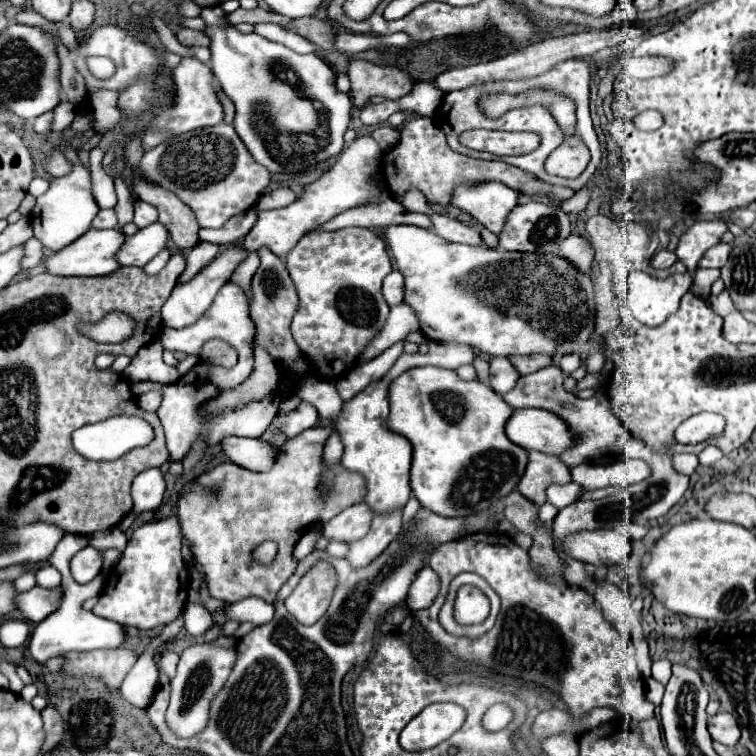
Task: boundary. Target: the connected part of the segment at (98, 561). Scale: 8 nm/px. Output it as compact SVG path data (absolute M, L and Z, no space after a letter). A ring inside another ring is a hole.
M86 546L72 558L70 568L72 568L72 576L78 584L88 584L92 578L98 576L98 572L102 568L102 552L92 546Z

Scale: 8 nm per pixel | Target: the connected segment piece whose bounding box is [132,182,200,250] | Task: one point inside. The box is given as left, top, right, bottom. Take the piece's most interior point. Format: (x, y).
(182, 224)

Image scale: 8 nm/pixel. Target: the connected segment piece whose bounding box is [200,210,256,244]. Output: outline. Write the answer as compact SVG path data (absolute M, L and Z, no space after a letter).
M248 210L236 218L230 218L222 228L216 228L216 230L202 228L200 240L212 242L212 244L234 244L248 234L248 230L254 222L256 222L256 212Z

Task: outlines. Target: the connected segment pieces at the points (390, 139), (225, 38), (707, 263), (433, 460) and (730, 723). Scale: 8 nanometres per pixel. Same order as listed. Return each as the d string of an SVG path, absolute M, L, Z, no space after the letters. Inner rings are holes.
M381 126L372 133L372 137L379 144L383 152L392 149L400 139L400 132L389 126Z
M206 6L200 12L200 18L206 22L204 34L210 38L210 66L222 88L222 92L234 102L234 130L246 144L252 158L266 166L270 172L302 172L330 156L340 154L344 144L344 132L350 122L352 98L350 94L342 94L336 90L336 74L334 70L316 54L298 54L282 44L270 42L256 32L242 34L236 26L232 26L226 18L226 12L220 6ZM258 108L262 108L274 128L262 128L262 116L258 116Z
M720 242L716 246L712 246L698 262L698 268L720 268L726 264L728 254L730 254L732 244L730 242Z
M412 368L392 382L388 428L404 434L412 442L414 456L410 470L410 486L412 494L420 500L424 508L434 510L440 516L464 518L468 514L476 514L494 506L500 498L504 498L516 488L524 474L528 452L510 442L504 432L504 426L512 412L514 408L508 406L504 398L496 394L488 384L478 380L460 380L456 372L446 368Z
M722 710L710 718L708 730L710 730L712 738L724 746L736 746L736 742L740 740L740 726L738 726L736 718Z

